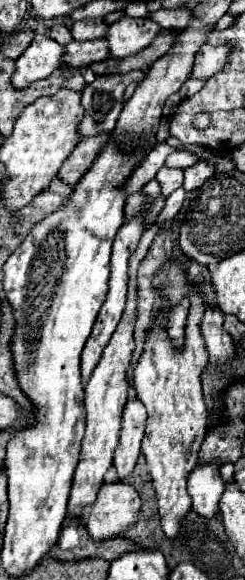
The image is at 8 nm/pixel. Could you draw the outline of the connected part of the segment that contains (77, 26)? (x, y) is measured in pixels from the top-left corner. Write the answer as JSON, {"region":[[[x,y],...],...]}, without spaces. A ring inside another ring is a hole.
{"region":[[[83,19],[75,21],[71,25],[71,35],[77,41],[89,41],[89,39],[101,39],[105,37],[107,23],[103,19]]]}

